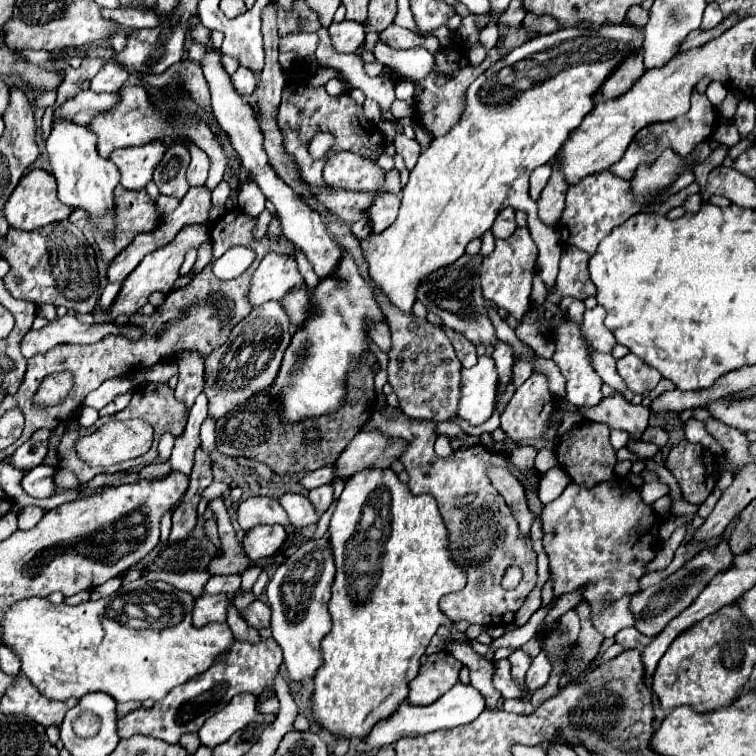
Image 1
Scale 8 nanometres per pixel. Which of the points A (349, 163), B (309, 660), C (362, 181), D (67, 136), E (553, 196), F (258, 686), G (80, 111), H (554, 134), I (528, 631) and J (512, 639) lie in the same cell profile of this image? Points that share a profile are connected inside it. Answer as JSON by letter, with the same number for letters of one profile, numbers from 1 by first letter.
{"A":1,"B":2,"C":1,"D":3,"E":4,"F":5,"G":6,"H":7,"I":8,"J":8}

